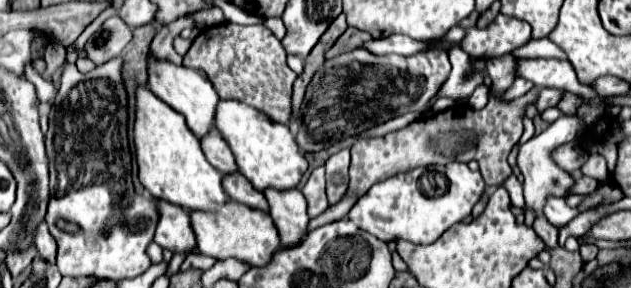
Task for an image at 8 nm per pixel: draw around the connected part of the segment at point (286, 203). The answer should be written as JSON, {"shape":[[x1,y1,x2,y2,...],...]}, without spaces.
{"shape":[[265,189,263,195,269,203,269,217,273,219,277,227,281,245,283,247,297,245,303,239,307,231,307,223,309,223,307,205,305,205,305,197,301,195,301,191]]}

